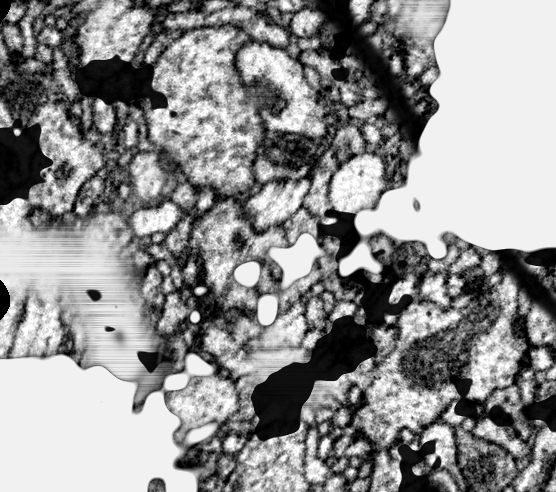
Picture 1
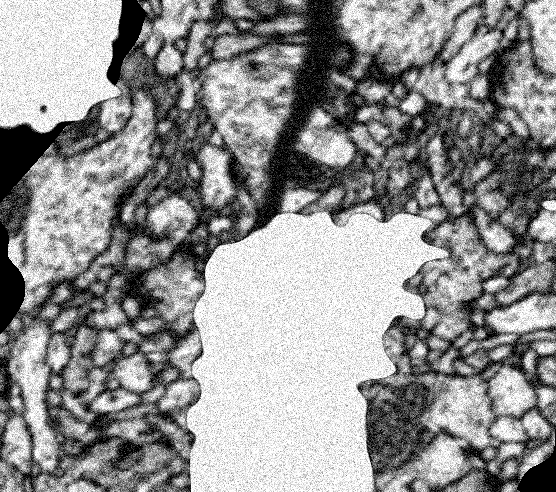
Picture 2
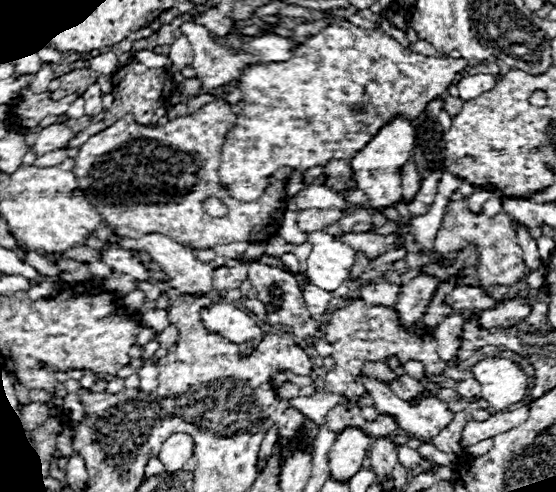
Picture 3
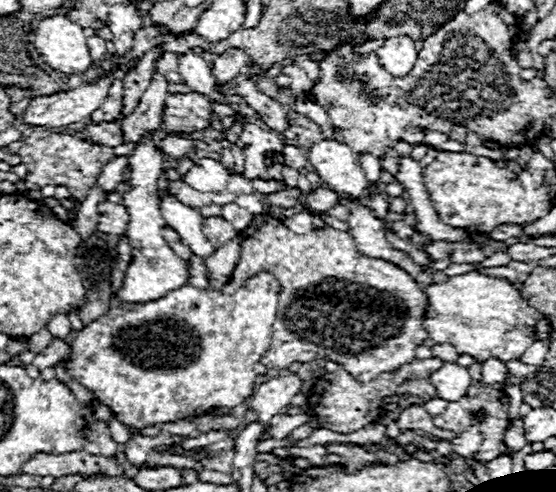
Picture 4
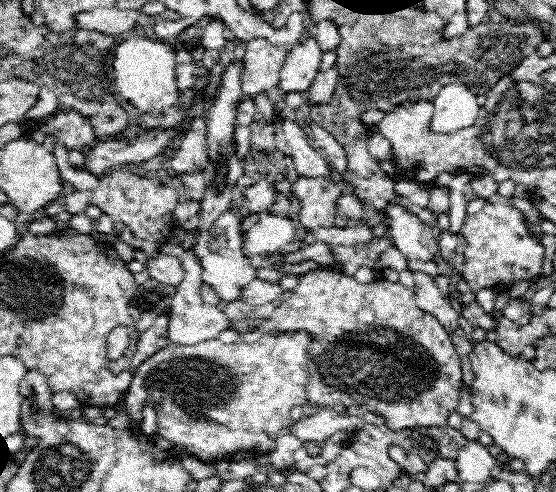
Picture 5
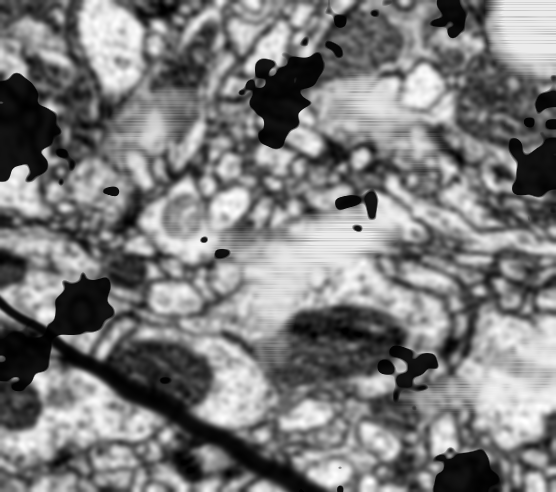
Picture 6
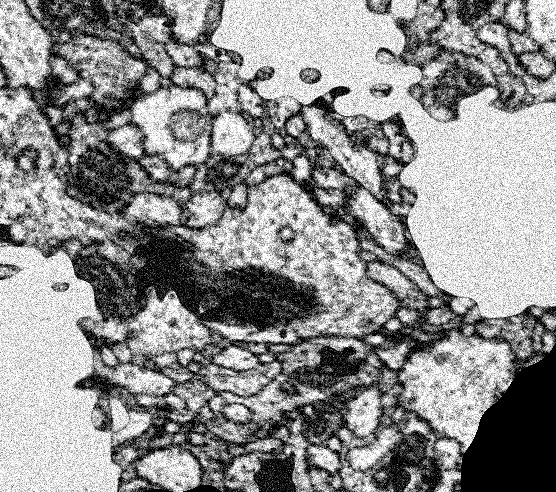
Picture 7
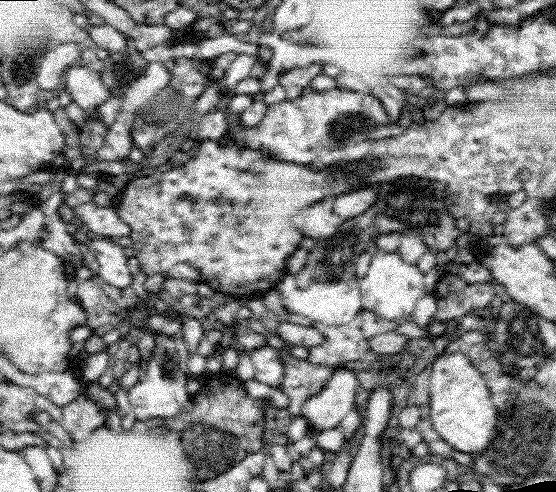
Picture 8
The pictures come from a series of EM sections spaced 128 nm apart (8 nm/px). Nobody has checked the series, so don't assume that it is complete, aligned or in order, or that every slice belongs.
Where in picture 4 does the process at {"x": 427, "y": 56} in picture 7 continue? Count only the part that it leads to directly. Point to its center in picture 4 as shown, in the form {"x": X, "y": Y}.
{"x": 313, "y": 19}

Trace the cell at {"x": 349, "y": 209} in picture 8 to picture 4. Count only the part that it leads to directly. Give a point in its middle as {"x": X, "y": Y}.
{"x": 157, "y": 268}

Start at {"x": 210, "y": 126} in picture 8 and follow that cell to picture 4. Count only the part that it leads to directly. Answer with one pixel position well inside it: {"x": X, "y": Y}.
{"x": 276, "y": 393}

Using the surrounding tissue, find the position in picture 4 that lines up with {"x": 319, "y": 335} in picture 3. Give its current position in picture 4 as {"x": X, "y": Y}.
{"x": 229, "y": 120}

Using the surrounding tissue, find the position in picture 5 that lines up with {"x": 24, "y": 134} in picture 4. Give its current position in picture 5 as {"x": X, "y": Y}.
{"x": 102, "y": 170}

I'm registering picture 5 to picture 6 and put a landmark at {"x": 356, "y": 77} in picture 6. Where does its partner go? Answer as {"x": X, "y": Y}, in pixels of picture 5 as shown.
{"x": 379, "y": 109}

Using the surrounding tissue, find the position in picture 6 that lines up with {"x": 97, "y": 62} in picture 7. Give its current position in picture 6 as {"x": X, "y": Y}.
{"x": 96, "y": 191}

